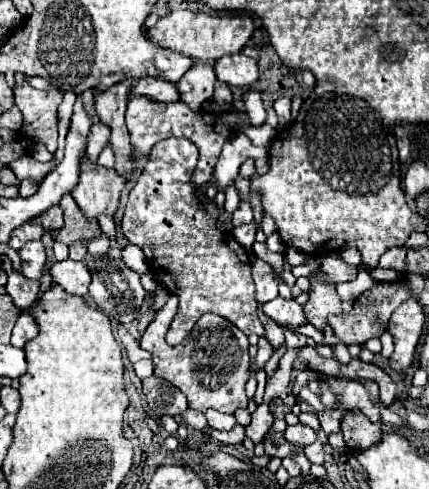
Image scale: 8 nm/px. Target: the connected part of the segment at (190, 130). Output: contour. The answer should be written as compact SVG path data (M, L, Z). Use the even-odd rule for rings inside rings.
M130 96L128 110L126 110L126 124L128 124L128 132L130 132L132 158L148 158L148 154L156 142L172 138L172 136L184 136L190 142L194 142L200 150L198 166L192 174L192 184L202 186L212 176L212 170L214 170L214 164L222 152L222 146L232 134L230 126L224 120L226 120L224 114L192 110L182 100L172 102L172 104L164 104L164 102L148 100L146 96Z

